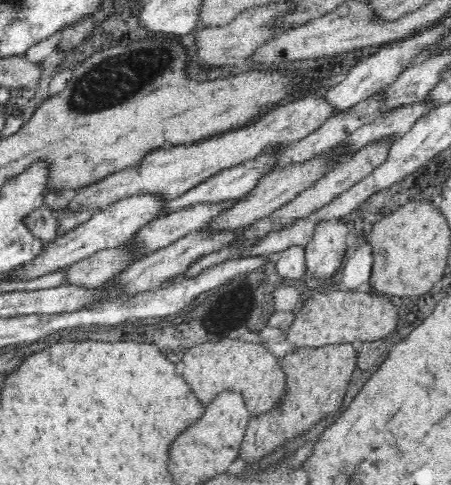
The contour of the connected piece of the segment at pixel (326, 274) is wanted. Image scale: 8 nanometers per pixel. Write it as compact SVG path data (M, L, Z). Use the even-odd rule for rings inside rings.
M330 219L315 226L312 238L304 247L306 271L311 277L330 282L347 251L347 224L341 219Z

